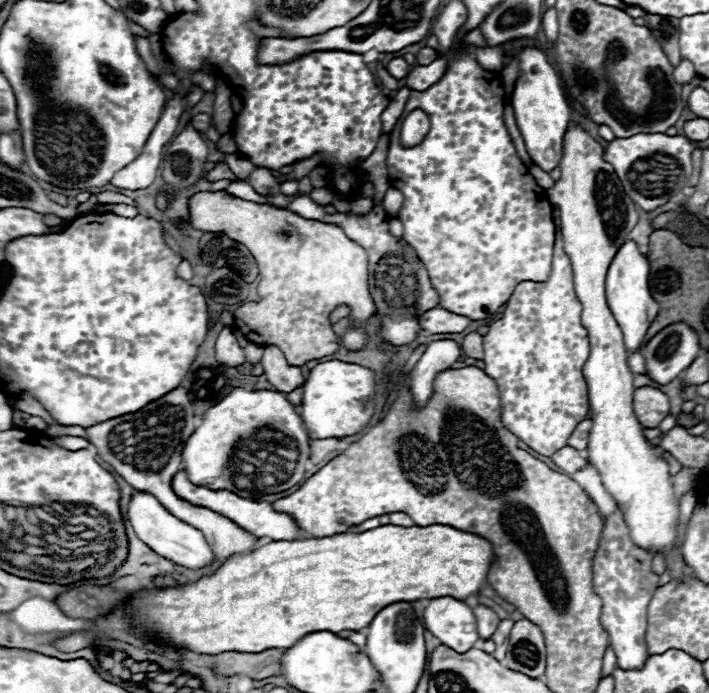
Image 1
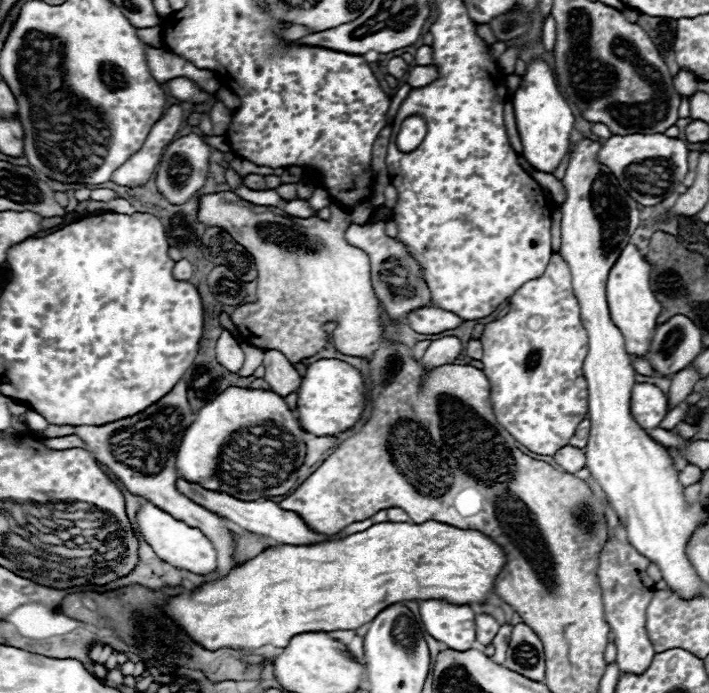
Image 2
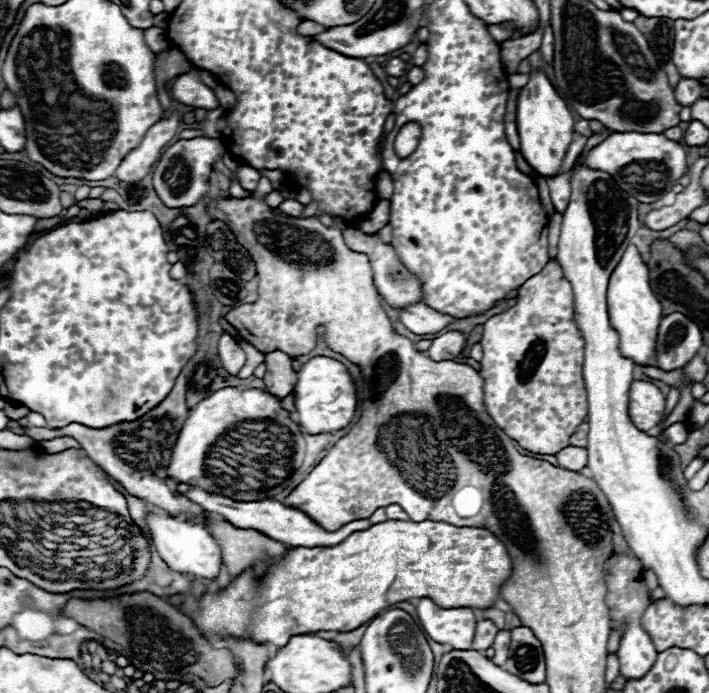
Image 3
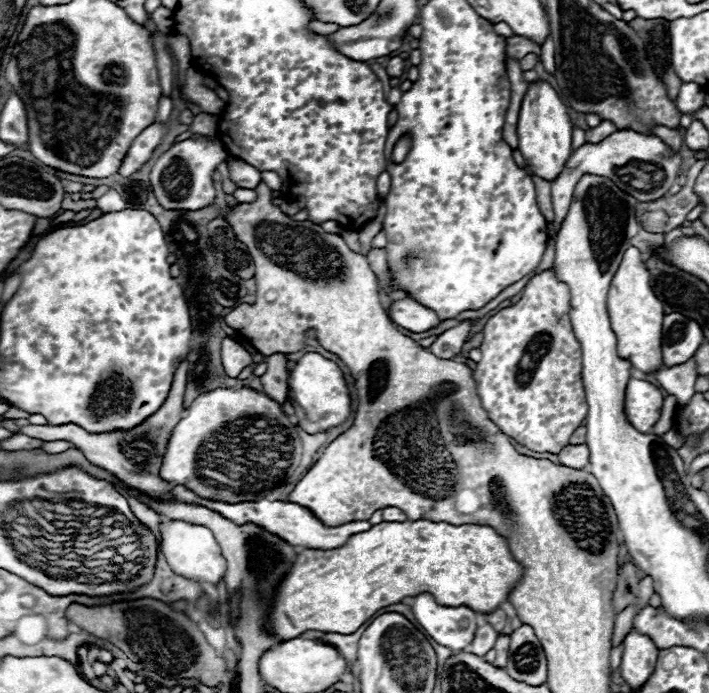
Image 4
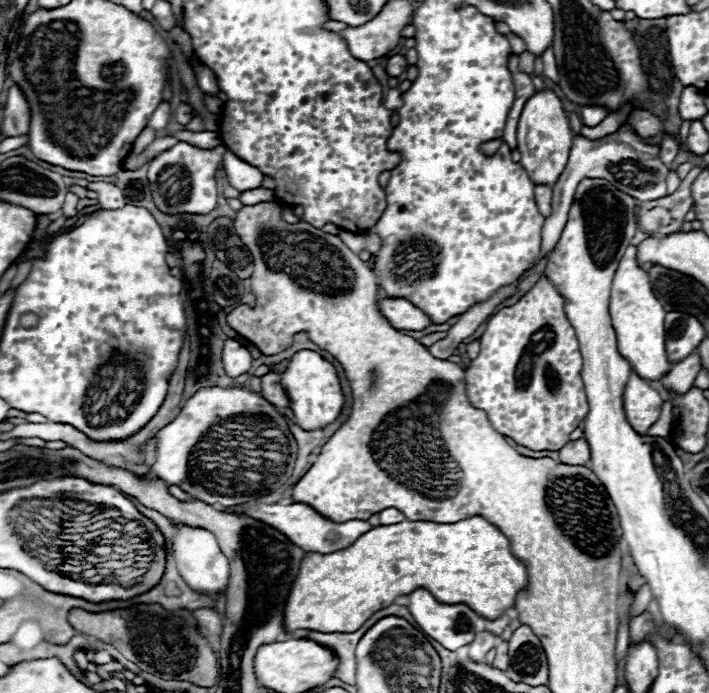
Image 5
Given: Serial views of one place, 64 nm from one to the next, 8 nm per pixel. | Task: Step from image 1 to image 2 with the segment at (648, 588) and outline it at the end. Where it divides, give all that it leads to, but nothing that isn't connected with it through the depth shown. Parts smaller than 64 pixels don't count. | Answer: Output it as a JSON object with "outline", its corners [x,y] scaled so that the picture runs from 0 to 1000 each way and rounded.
{"outline":[[[872,756],[869,771],[855,782],[852,794],[846,797],[846,814],[843,814],[843,837],[849,848],[849,866],[852,866],[852,886],[855,898],[860,900],[863,921],[869,926],[869,958],[874,970],[880,973],[906,973],[914,967],[920,949],[922,949],[922,935],[920,926],[911,915],[911,877],[920,866],[920,837],[911,828],[914,820],[914,805],[900,799],[889,782],[883,779],[883,765],[877,756]]]}

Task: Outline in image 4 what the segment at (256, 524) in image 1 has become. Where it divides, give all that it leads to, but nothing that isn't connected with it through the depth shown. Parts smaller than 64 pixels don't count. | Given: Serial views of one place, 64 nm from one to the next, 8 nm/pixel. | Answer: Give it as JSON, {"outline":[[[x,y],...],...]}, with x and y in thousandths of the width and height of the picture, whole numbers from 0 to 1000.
{"outline":[[[245,701],[243,713],[254,722],[254,724],[268,724],[268,727],[285,727],[291,733],[299,733],[302,739],[310,739],[313,745],[322,745],[324,750],[330,750],[333,756],[367,756],[370,762],[375,762],[378,768],[395,773],[398,779],[406,779],[406,785],[417,785],[423,791],[451,791],[451,794],[468,794],[468,791],[480,791],[491,782],[491,773],[502,771],[502,768],[516,768],[522,759],[519,750],[499,750],[482,759],[460,759],[454,756],[434,733],[423,730],[423,727],[412,727],[412,724],[378,724],[378,722],[367,722],[367,724],[339,724],[339,727],[316,727],[316,724],[299,724],[299,722],[288,722],[282,716],[276,716],[274,710],[268,710],[260,701]]]}

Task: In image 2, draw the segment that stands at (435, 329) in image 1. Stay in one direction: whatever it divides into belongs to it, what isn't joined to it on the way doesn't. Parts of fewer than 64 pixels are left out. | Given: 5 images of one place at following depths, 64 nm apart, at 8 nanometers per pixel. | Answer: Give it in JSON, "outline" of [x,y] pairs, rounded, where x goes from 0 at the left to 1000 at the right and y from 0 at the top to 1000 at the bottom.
{"outline":[[[587,444],[587,450],[575,453],[575,468],[590,482],[621,482],[626,476],[649,470],[652,459],[646,459],[638,450],[621,447],[621,444]]]}

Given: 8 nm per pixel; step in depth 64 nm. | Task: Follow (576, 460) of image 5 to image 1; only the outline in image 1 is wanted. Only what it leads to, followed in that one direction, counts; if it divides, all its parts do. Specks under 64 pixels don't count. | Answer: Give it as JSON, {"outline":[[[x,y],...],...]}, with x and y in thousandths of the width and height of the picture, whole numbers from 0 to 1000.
{"outline":[[[801,644],[790,646],[787,652],[781,652],[781,655],[779,655],[779,664],[781,664],[781,670],[784,670],[787,675],[793,675],[798,684],[810,684],[810,681],[815,681],[815,678],[821,678],[821,675],[827,672],[827,658],[824,658],[824,652],[812,649],[812,646],[801,646]]]}

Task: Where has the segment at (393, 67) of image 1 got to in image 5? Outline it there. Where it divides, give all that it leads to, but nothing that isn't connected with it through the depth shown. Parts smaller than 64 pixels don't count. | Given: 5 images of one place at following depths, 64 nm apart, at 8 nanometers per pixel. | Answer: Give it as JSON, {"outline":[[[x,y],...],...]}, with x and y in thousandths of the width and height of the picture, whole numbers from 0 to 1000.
{"outline":[[[559,78],[559,81],[553,81],[553,84],[547,87],[544,104],[547,104],[550,110],[564,110],[564,107],[567,107],[573,98],[575,98],[573,84],[570,84],[570,81],[564,81],[564,78]]]}

